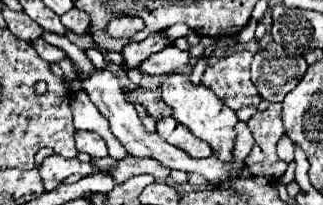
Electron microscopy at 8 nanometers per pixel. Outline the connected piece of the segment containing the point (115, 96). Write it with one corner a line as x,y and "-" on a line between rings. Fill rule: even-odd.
107,69
107,71
95,71
91,77
87,77
85,81
85,91
91,97
91,101
95,103
95,107
101,111
101,115
109,121
111,133
121,141
121,145
135,157
153,157
157,161
161,161
163,165
167,165
169,169
181,169
185,173
197,173
203,175
207,181
217,181
219,187
229,189
231,187
231,177
229,171
233,171
233,163
221,163
217,157
207,157
207,159
195,159
189,157
185,151
181,151
179,147
173,147
169,143
165,143
157,133
149,133
141,119
137,117
135,107
123,97
119,79

